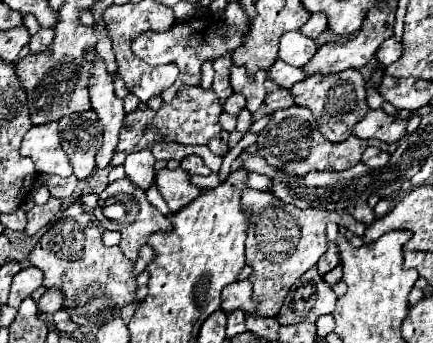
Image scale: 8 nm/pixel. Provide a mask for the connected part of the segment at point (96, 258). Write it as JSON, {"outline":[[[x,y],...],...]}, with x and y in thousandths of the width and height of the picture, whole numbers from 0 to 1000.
{"outline":[[[178,574],[113,673],[95,691],[67,743],[67,761],[90,778],[104,802],[104,837],[136,837],[150,854],[145,895],[159,907],[164,936],[182,942],[182,924],[210,924],[219,913],[242,913],[242,901],[284,895],[312,878],[307,848],[316,843],[312,808],[303,796],[307,767],[279,738],[275,720],[242,720],[233,703],[233,662],[196,615],[187,574]]]}

